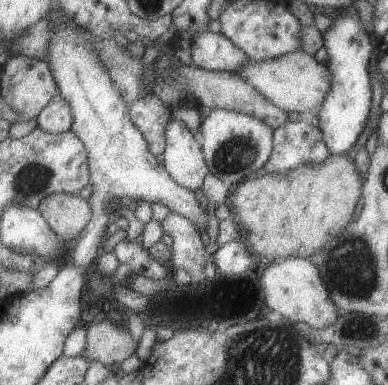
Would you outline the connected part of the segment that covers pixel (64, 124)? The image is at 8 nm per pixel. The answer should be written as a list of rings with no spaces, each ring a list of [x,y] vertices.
[[[60,94],[38,117],[36,124],[52,134],[73,130],[74,107]]]

